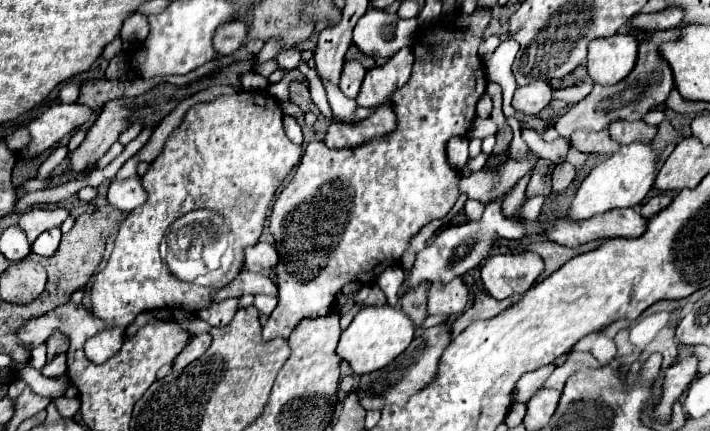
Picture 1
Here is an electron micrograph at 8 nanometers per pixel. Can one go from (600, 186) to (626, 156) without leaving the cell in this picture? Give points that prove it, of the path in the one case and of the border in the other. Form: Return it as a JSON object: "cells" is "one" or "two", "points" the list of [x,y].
{"cells":"one","points":[[616,168]]}

